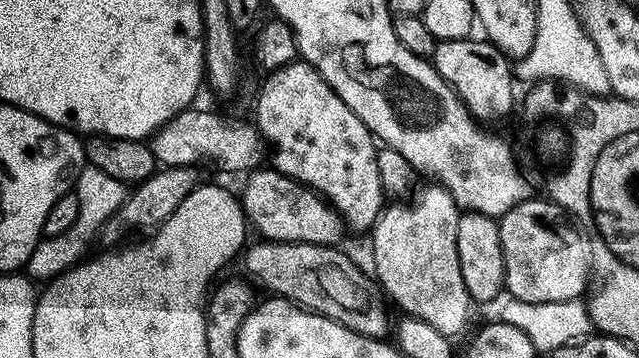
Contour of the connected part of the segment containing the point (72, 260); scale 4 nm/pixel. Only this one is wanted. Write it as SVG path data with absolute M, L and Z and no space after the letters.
M89 164L83 165L72 187L72 193L80 200L80 212L76 212L76 224L72 224L67 232L58 237L42 237L39 239L32 256L26 262L25 273L34 280L50 280L58 277L87 257L89 248L101 235L102 226L114 217L114 213L122 207L128 193L127 183L108 176L108 172L100 172L100 168Z

